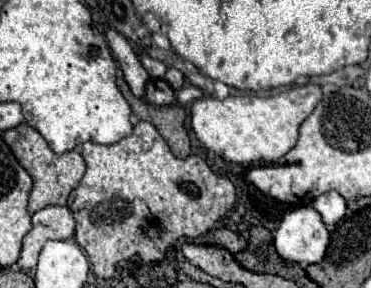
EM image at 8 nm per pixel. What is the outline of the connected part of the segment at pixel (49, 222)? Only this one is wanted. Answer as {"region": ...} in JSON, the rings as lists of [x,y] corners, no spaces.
{"region":[[[47,206],[33,214],[33,230],[23,238],[23,250],[17,260],[21,270],[35,270],[39,252],[47,240],[69,240],[75,234],[75,220],[67,206]]]}

